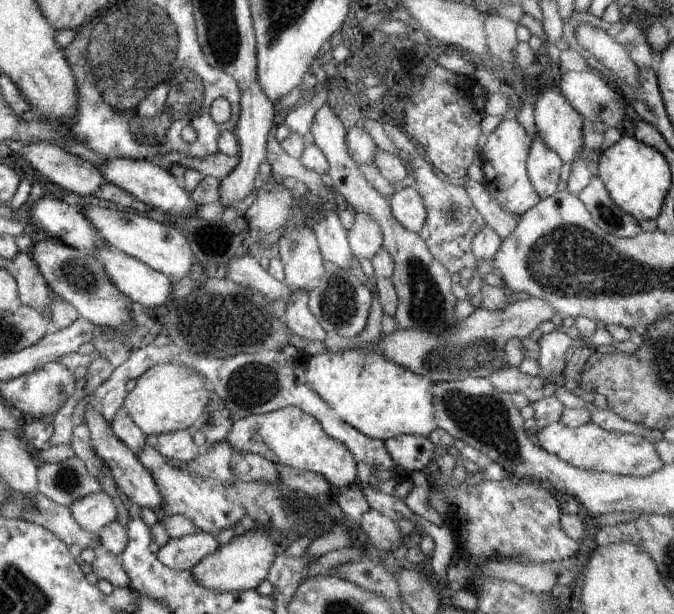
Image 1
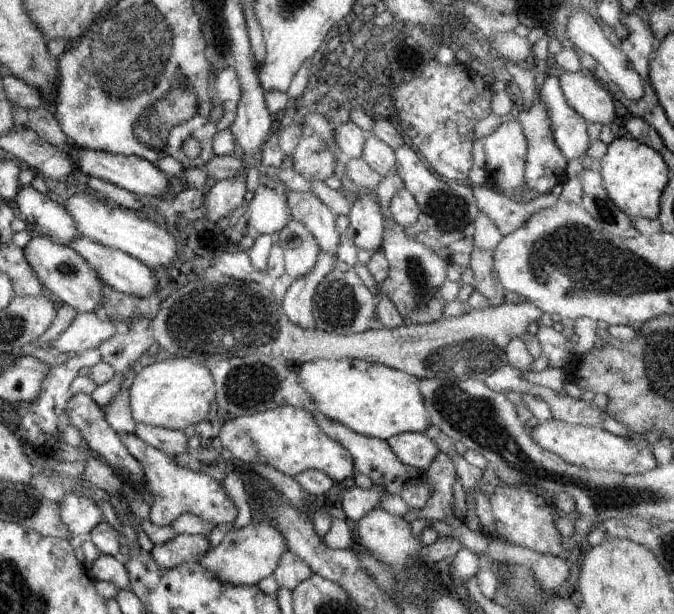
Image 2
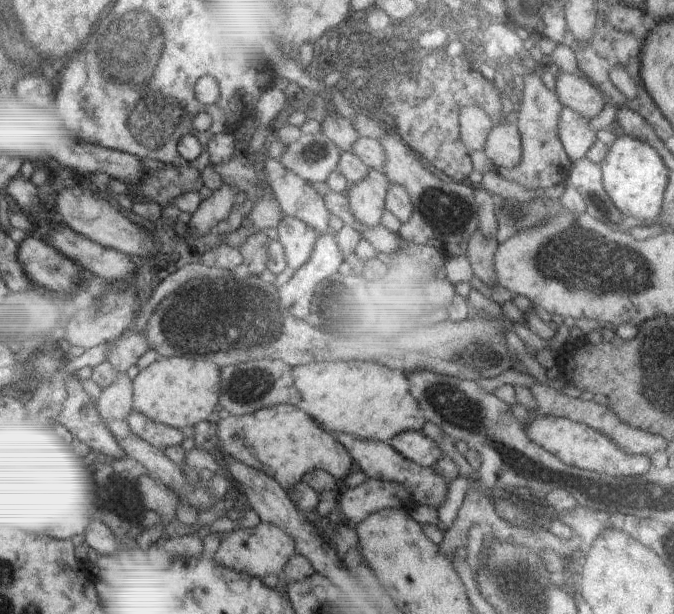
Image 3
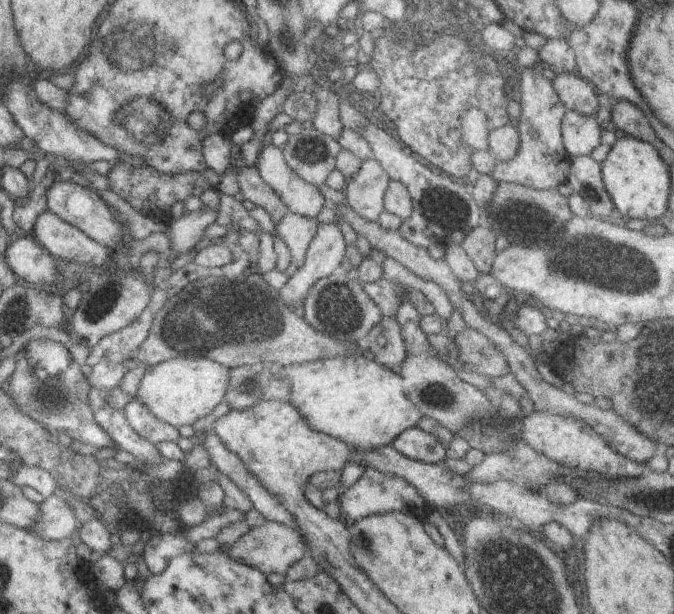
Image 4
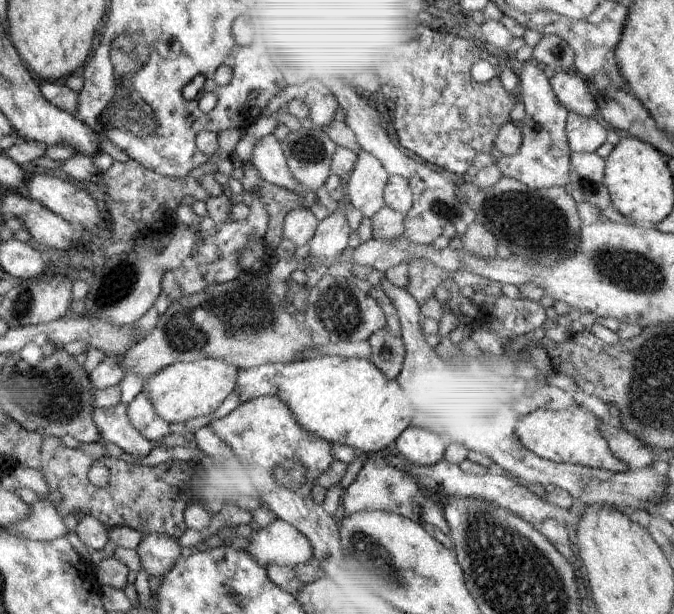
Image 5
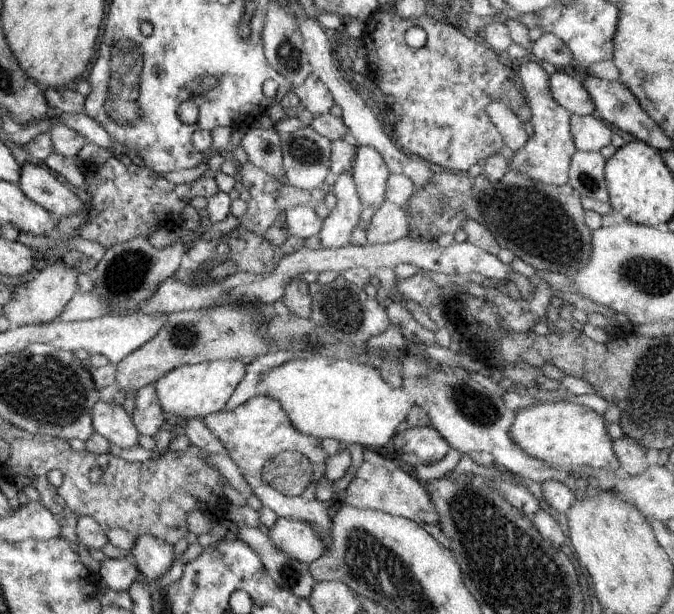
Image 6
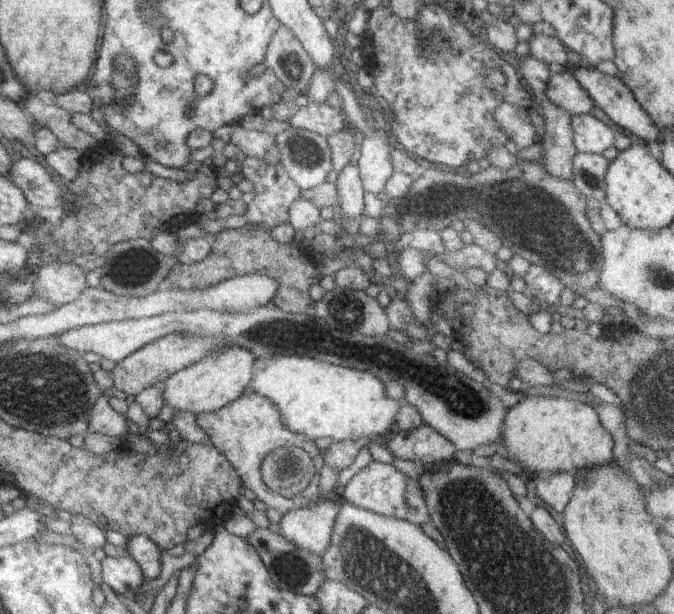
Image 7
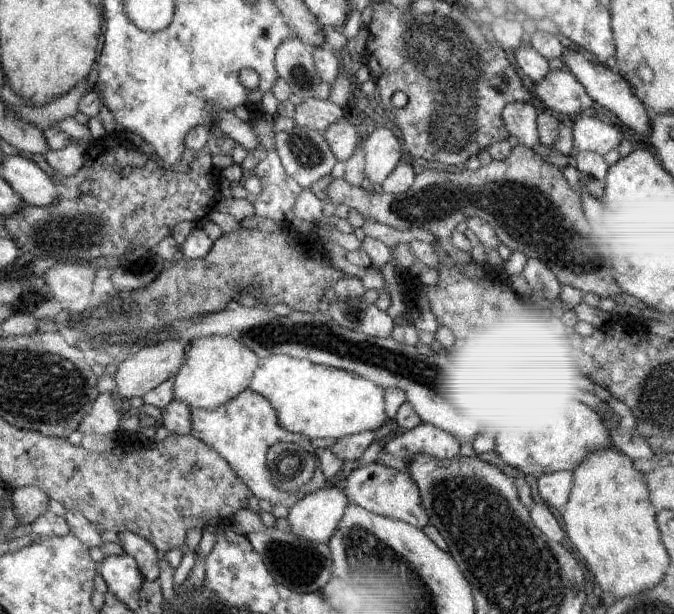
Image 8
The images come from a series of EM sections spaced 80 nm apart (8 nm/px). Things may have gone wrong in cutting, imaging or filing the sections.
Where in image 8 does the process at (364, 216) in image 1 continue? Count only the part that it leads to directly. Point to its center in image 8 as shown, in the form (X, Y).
(382, 153)

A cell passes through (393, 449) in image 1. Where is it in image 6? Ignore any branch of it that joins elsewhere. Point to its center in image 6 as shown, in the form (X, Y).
(422, 445)

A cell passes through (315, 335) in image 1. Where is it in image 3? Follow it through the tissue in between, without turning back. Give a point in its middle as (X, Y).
(296, 296)

